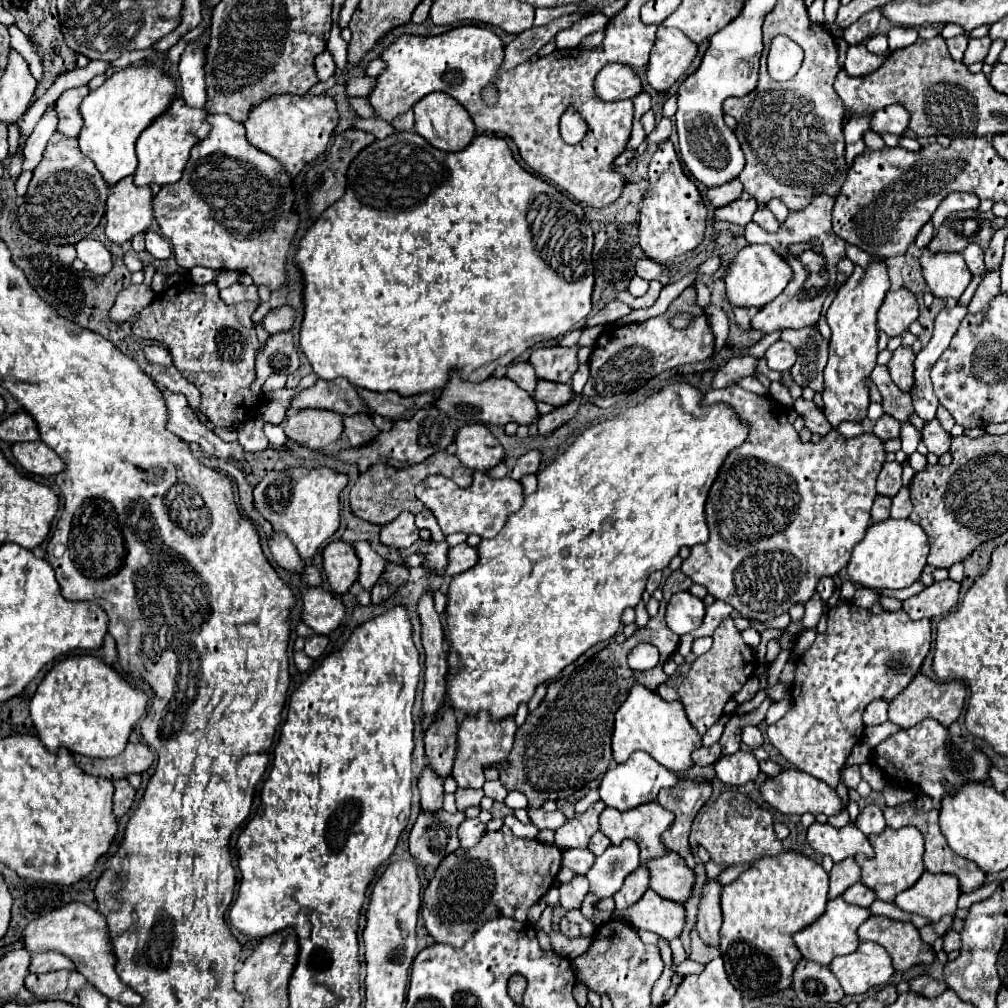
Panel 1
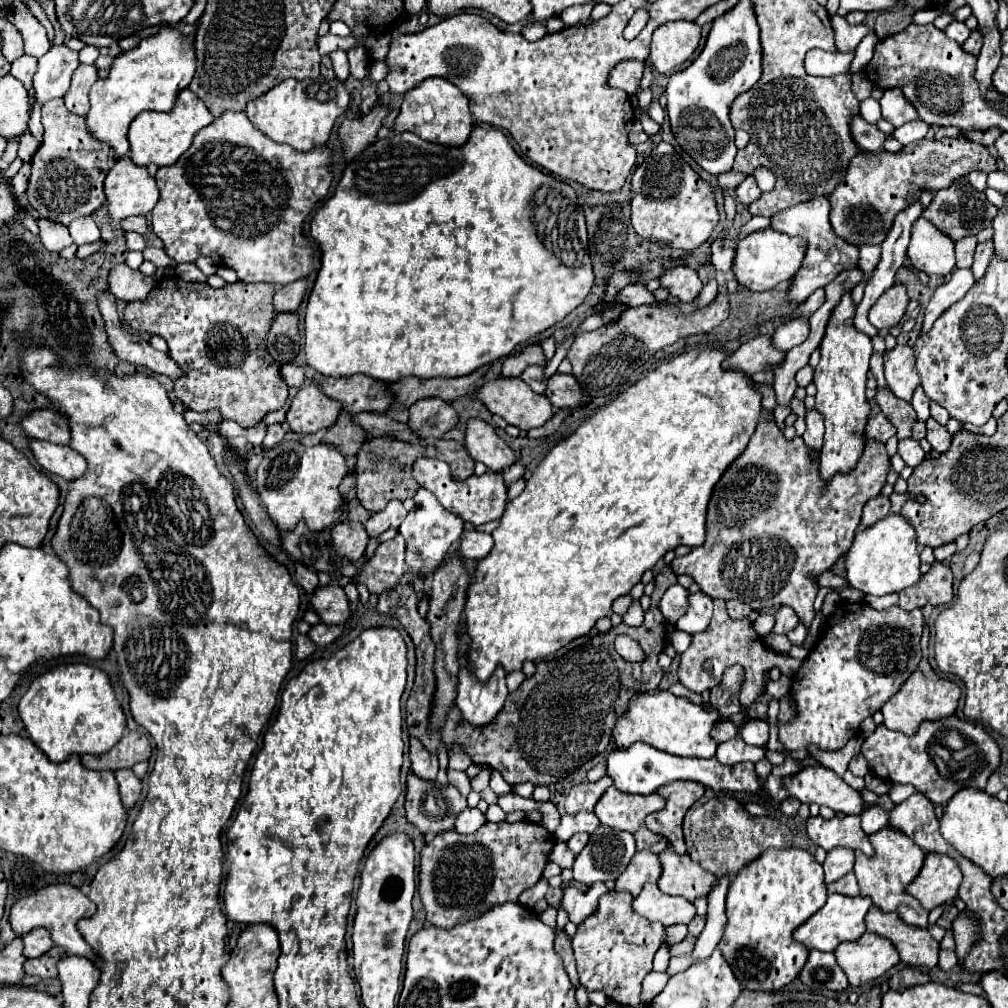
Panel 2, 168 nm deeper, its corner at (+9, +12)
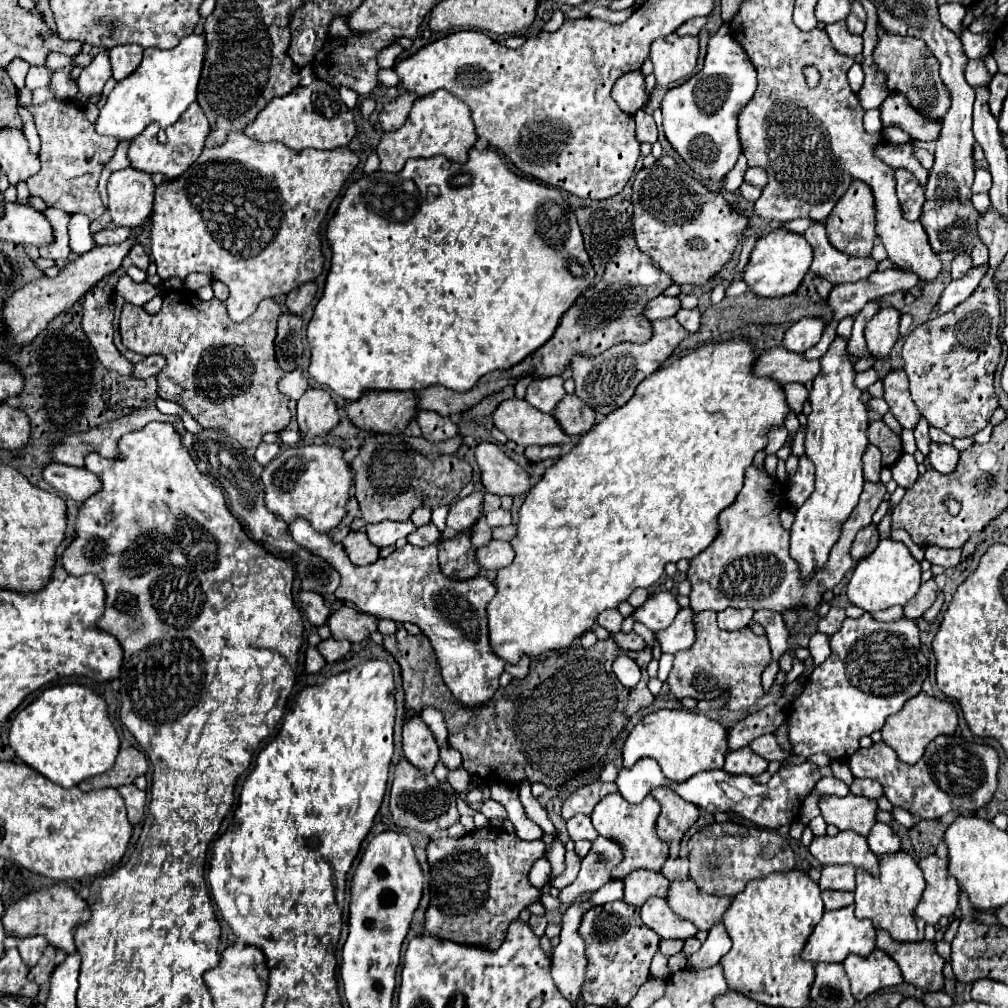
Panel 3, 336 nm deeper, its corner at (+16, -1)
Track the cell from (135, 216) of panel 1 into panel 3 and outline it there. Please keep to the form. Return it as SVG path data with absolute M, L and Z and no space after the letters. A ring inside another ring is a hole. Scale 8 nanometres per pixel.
M124 168L108 180L108 214L114 226L136 228L148 222L154 202L154 184L150 174L136 168Z

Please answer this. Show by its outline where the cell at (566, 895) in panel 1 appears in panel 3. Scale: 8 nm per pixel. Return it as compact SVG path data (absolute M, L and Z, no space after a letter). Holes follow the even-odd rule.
M590 900L570 904L562 914L562 932L560 944L554 948L552 954L552 978L558 990L572 1000L576 1006L576 998L580 996L580 986L584 982L586 970L586 956L584 956L584 940L578 934L580 920L584 912L592 908Z

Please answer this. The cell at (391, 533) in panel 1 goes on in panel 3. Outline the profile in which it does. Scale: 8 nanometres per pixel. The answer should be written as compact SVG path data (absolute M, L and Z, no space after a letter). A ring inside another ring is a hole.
M384 520L384 522L378 522L378 524L366 524L366 536L378 548L394 546L394 542L398 538L406 538L414 530L416 530L416 526L410 520L408 522Z

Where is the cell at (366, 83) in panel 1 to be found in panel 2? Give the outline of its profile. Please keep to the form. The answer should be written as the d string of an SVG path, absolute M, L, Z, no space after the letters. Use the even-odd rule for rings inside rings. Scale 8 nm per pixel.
M373 61L373 63L371 63L369 77L371 77L373 81L383 81L383 79L387 77L387 73L389 73L389 65L387 65L387 61Z

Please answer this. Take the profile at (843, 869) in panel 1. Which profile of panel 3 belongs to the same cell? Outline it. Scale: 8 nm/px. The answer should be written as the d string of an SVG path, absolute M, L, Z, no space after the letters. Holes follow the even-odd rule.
M830 864L822 868L820 890L854 890L854 866Z

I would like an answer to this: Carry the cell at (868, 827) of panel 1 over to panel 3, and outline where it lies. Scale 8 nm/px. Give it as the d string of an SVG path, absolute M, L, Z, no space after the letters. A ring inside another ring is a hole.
M876 822L872 826L872 832L868 834L868 846L876 856L888 854L888 852L898 852L900 850L900 838L892 832L890 834L890 826Z

